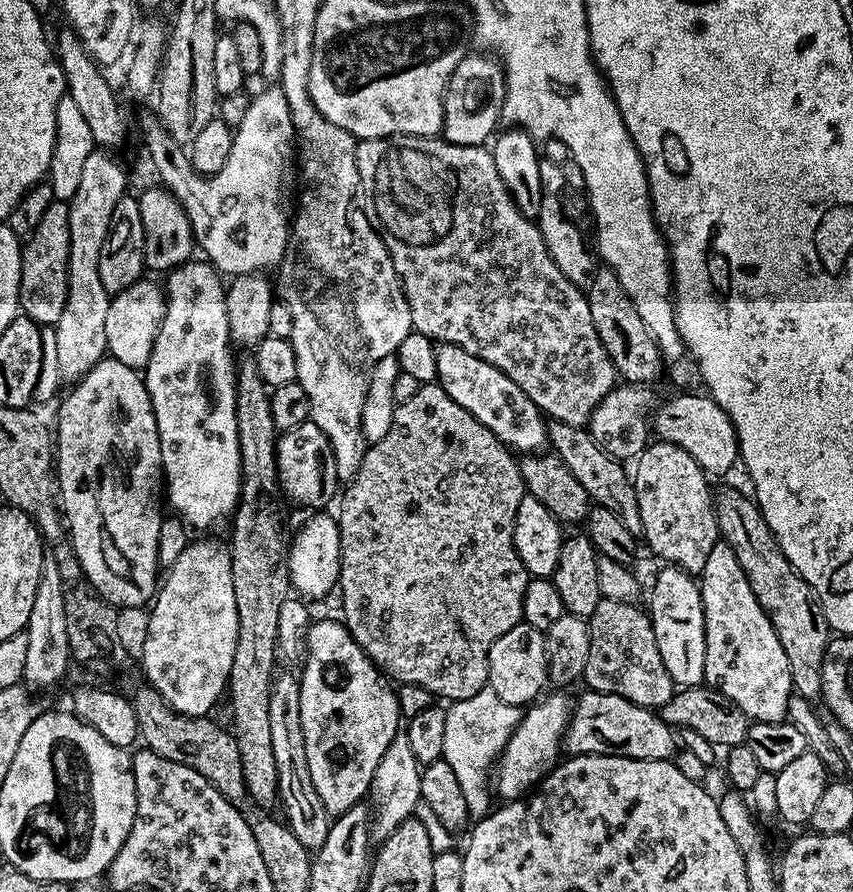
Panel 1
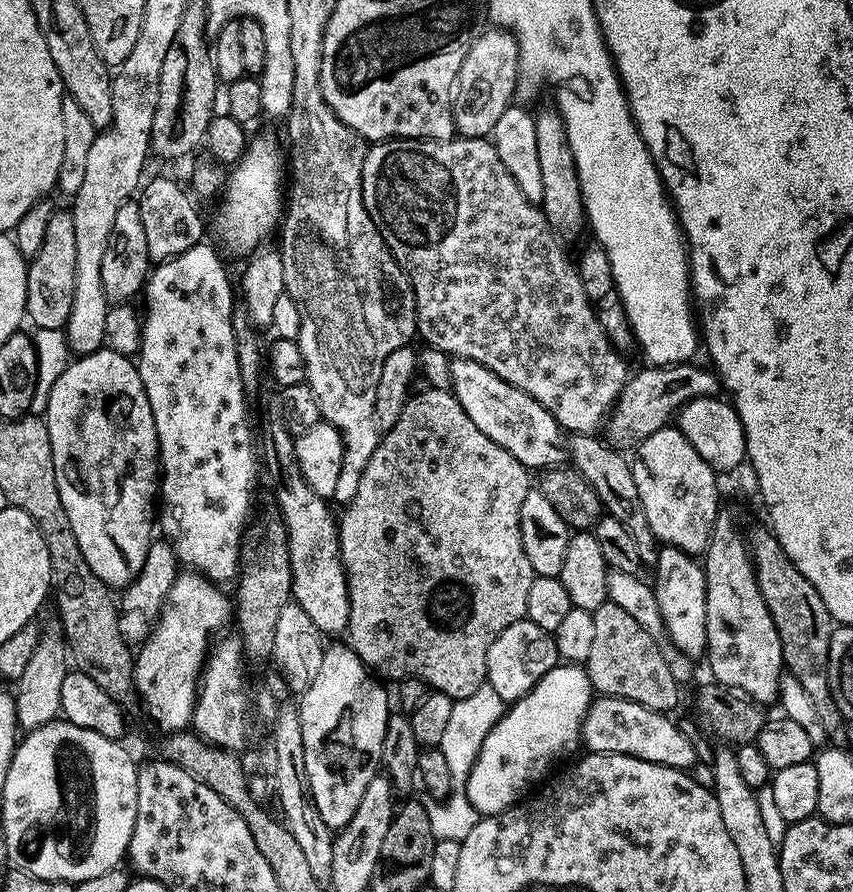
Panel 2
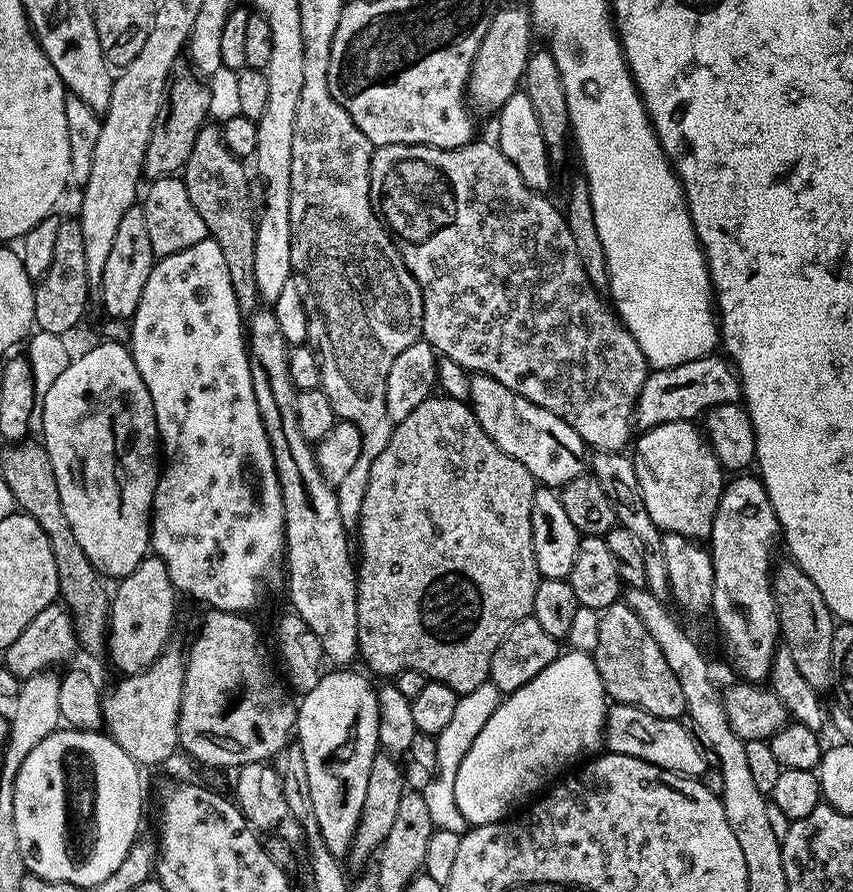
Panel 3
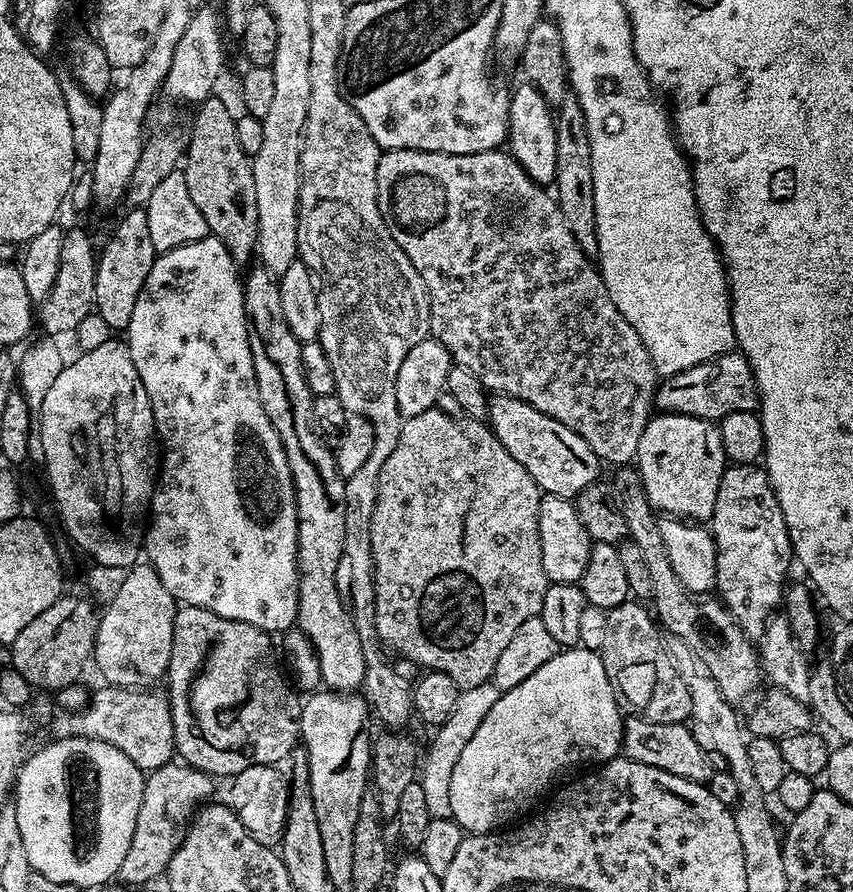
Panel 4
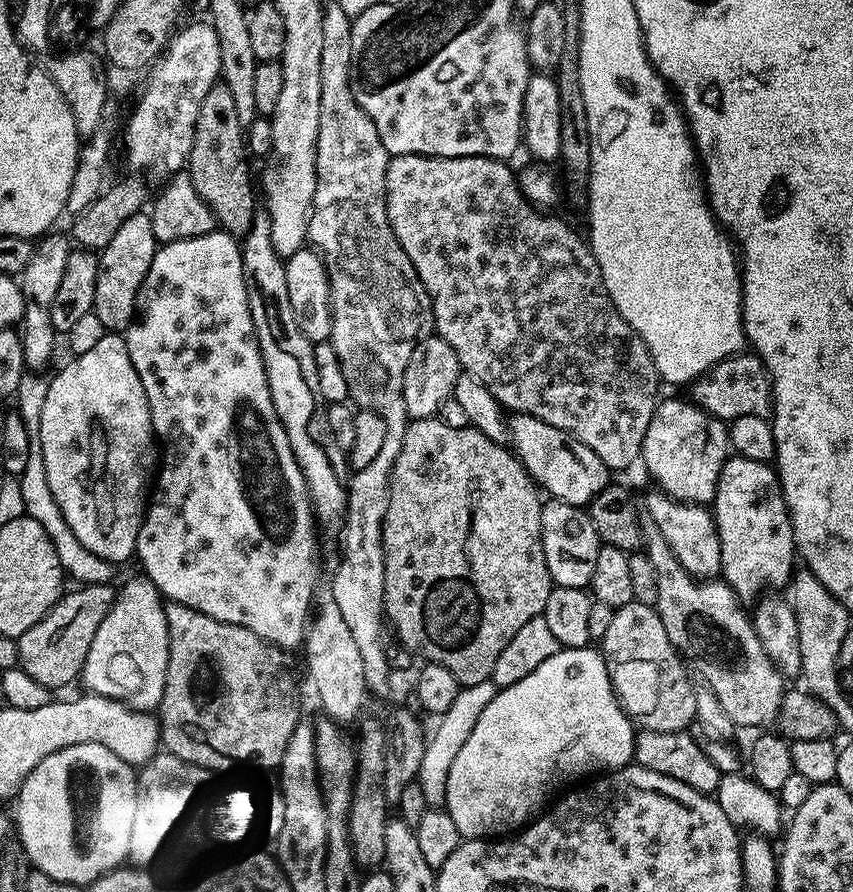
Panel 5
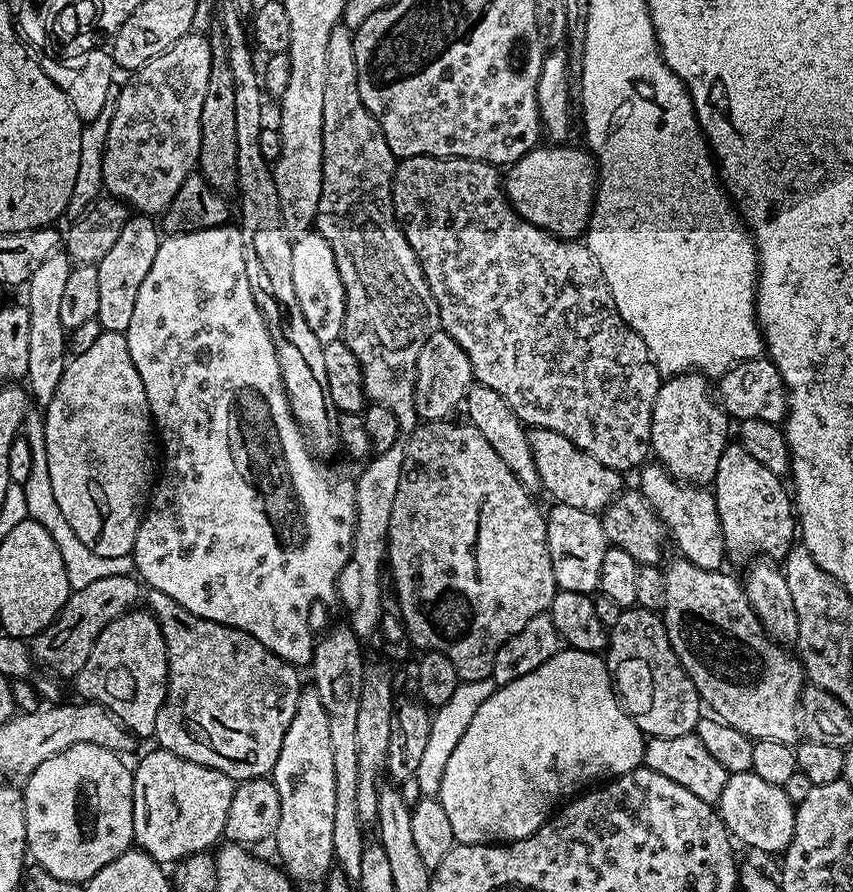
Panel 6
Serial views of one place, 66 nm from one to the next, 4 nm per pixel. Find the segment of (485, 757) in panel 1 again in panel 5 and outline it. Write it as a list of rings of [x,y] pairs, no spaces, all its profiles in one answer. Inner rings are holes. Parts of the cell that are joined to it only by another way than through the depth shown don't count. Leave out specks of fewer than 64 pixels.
[[[491,679],[477,684],[465,684],[461,687],[458,698],[454,698],[450,710],[446,710],[435,721],[436,729],[433,732],[431,729],[430,735],[427,737],[418,777],[428,806],[444,804],[446,782],[450,778],[450,766],[454,766],[454,758],[458,758],[458,753],[462,750],[466,738],[470,738],[470,733],[474,731],[474,726],[478,722],[478,717],[482,715],[482,710],[486,710],[486,706],[490,706],[490,702],[494,702],[497,691],[496,683]]]

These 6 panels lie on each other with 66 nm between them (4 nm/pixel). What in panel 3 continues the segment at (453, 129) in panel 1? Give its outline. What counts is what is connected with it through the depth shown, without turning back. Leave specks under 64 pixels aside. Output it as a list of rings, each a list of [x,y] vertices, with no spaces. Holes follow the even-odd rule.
[[[506,6],[499,7],[494,18],[491,19],[490,28],[486,32],[482,45],[471,66],[465,95],[469,109],[480,114],[499,113],[502,105],[516,92],[523,81],[526,62],[532,53],[530,40],[534,37],[531,22],[531,12],[527,7]]]

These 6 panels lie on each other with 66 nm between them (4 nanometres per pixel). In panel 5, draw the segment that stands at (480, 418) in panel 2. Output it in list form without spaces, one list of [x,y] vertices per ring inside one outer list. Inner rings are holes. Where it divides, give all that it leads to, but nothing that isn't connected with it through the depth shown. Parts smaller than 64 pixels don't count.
[[[521,412],[509,415],[508,435],[510,448],[517,460],[524,465],[528,475],[547,495],[554,500],[567,504],[587,506],[600,491],[610,483],[610,470],[578,438],[566,434],[566,430],[558,430],[558,426],[550,426],[550,422],[542,422],[542,418],[534,418]]]

